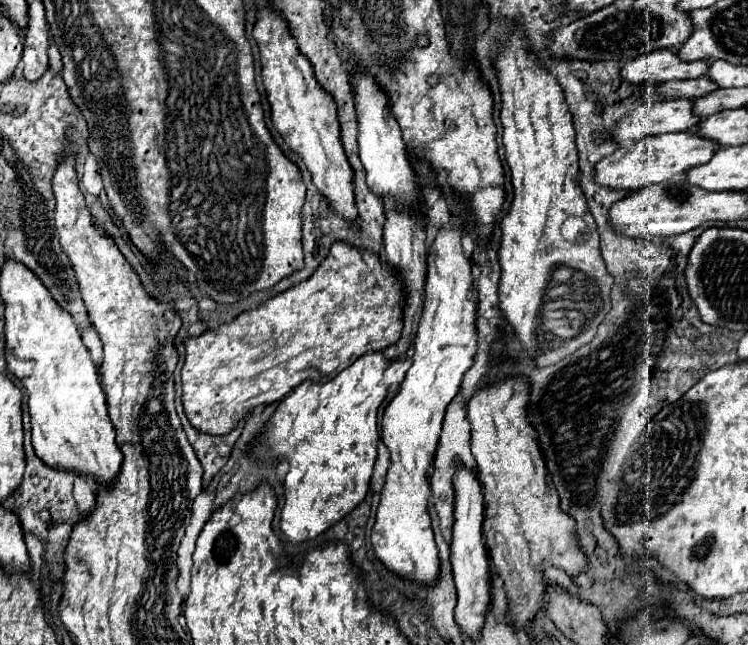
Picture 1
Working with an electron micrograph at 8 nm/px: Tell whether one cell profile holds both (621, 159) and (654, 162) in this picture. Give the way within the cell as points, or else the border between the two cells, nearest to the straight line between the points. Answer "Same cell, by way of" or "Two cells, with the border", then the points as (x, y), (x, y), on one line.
Same cell, by way of (640, 174)

